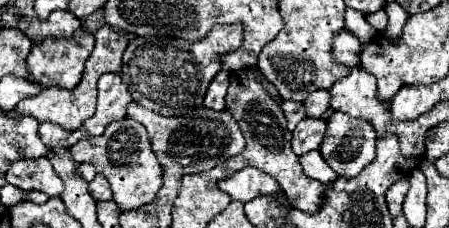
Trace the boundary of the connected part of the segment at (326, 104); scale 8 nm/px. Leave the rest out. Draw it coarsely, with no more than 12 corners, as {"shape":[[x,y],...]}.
{"shape":[[316,90],[304,100],[308,116],[320,118],[330,108],[330,92]]}

